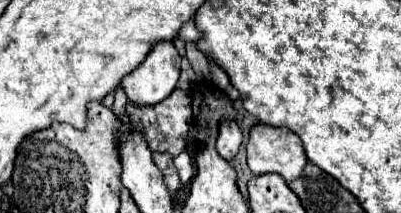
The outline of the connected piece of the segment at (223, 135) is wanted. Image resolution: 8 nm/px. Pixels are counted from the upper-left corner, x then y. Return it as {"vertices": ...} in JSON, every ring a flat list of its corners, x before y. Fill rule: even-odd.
{"vertices":[[222,120,218,128,218,154,224,160,232,160,238,154,238,148,242,144,242,132,236,120]]}

